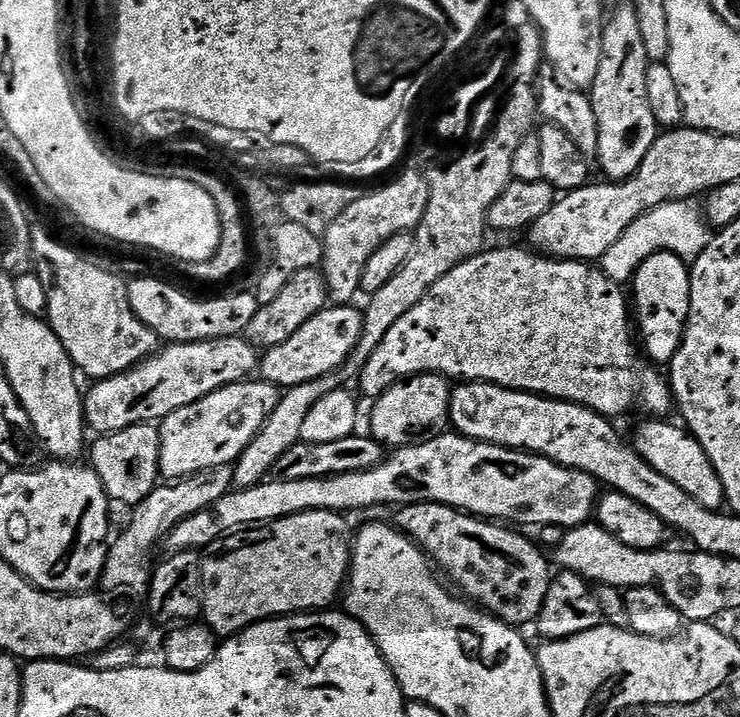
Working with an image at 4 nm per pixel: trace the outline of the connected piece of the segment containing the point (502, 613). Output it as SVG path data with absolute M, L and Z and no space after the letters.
M409 504L397 512L400 513L397 514L396 520L394 519L395 527L404 535L412 537L424 549L429 561L460 587L458 592L461 597L467 598L490 615L497 616L503 624L531 625L539 617L542 602L546 602L550 571L548 572L548 560L543 556L545 553L531 539L528 541L526 537L511 532L516 531L511 527L447 508L445 504Z

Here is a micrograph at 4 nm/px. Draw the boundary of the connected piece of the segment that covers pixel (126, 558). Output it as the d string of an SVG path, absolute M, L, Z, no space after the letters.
M223 464L217 468L187 476L185 480L161 483L142 503L135 505L131 509L132 521L125 526L124 533L117 540L115 537L111 541L108 557L104 563L104 573L100 576L99 587L105 588L103 591L109 597L147 597L148 583L152 580L154 564L152 551L155 550L156 543L159 540L161 543L168 533L173 532L178 526L178 522L190 518L190 514L198 514L198 510L218 502L218 498L233 491L232 469L233 465Z

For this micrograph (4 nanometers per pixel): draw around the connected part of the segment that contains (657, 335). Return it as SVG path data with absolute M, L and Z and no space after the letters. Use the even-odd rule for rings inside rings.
M656 252L650 258L646 258L630 281L630 296L634 301L634 322L638 327L643 351L646 356L648 351L647 359L653 365L671 365L674 354L678 354L690 314L691 281L689 265L681 256L676 256L672 252Z

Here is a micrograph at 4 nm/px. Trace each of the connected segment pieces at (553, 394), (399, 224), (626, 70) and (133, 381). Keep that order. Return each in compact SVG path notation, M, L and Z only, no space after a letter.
M527 247L521 248L496 248L493 252L482 250L476 256L471 256L469 260L463 260L446 278L438 278L434 286L430 286L427 296L414 306L414 310L409 310L398 322L394 322L394 327L386 333L386 338L378 342L378 350L370 354L370 362L359 374L358 385L369 398L375 398L386 389L392 388L400 380L407 380L409 376L425 376L428 372L434 372L438 376L453 378L460 382L483 382L485 384L497 384L503 388L514 388L518 392L535 392L538 396L546 396L553 400L565 400L567 404L581 404L584 408L594 410L599 416L617 418L623 412L628 412L632 404L637 404L649 417L664 418L668 411L673 411L674 397L667 379L659 376L657 369L652 366L644 368L645 361L638 351L637 341L634 339L634 324L630 319L630 304L626 299L626 292L619 284L615 284L603 270L593 266L588 262L578 260L554 260L543 254L537 254Z
M420 170L404 172L397 180L389 182L385 188L377 192L365 191L354 202L354 206L346 206L346 210L326 230L324 241L324 262L322 271L328 287L328 295L333 305L352 304L360 292L362 270L366 270L366 262L374 255L374 250L382 242L394 238L394 234L412 232L422 222L428 205L428 188L425 173Z
M635 3L620 4L616 13L607 17L602 38L602 62L598 66L598 74L590 89L594 118L598 118L598 152L600 168L607 179L612 182L629 180L635 172L639 172L650 146L654 146L658 135L658 125L654 118L654 110L650 110L650 98L646 98L646 70L649 58L642 42L642 22L636 13Z
M243 335L199 340L193 344L169 343L143 364L118 376L93 383L84 396L84 415L96 436L106 436L127 424L159 422L174 410L214 394L231 384L242 384L257 371L258 350Z

